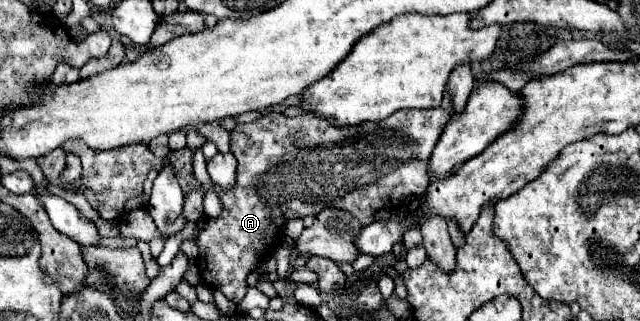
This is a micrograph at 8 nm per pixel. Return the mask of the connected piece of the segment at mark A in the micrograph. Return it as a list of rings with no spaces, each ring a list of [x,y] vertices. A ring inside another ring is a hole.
[[[445,92],[445,100],[443,100],[443,104],[439,108],[429,108],[429,110],[399,110],[399,112],[391,114],[389,118],[381,120],[381,122],[363,122],[359,126],[341,126],[341,128],[337,128],[337,126],[327,124],[327,120],[323,116],[317,116],[315,112],[305,112],[305,114],[301,114],[297,118],[287,118],[285,114],[273,112],[273,114],[267,114],[267,116],[263,116],[263,118],[251,122],[251,124],[237,124],[235,130],[233,130],[233,134],[231,134],[231,152],[235,154],[237,164],[239,164],[239,168],[237,168],[237,188],[233,188],[233,192],[221,192],[215,186],[215,190],[219,192],[221,204],[223,204],[223,212],[221,212],[219,218],[209,218],[205,222],[205,226],[203,226],[203,230],[197,236],[197,244],[199,244],[197,266],[199,266],[203,282],[207,286],[211,286],[211,288],[219,288],[229,300],[233,300],[235,304],[239,304],[243,300],[245,292],[247,292],[245,280],[247,280],[249,272],[257,266],[259,258],[263,258],[263,254],[267,254],[267,250],[275,246],[275,240],[269,240],[269,236],[273,236],[273,232],[277,232],[277,230],[283,230],[285,218],[303,218],[307,214],[315,216],[315,214],[319,214],[325,208],[337,208],[337,210],[345,210],[345,212],[353,214],[363,226],[367,226],[367,224],[371,224],[375,220],[375,212],[377,210],[381,210],[381,208],[383,210],[391,210],[391,208],[399,206],[405,198],[423,194],[425,188],[429,186],[429,180],[431,180],[429,174],[427,174],[427,160],[429,160],[429,156],[431,156],[431,152],[433,152],[433,148],[435,148],[435,144],[437,144],[443,128],[451,120],[451,114],[453,114],[453,106],[451,106],[451,100],[449,100],[449,92]]]

